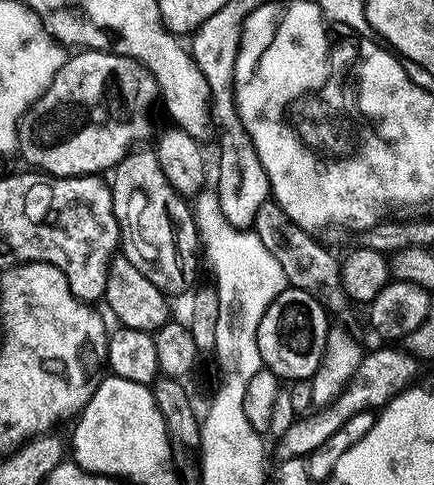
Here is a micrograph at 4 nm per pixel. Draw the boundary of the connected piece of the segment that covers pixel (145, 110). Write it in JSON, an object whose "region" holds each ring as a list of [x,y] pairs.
{"region":[[[90,49],[80,50],[79,55],[72,54],[67,60],[67,64],[60,69],[53,77],[49,89],[39,98],[36,103],[28,107],[27,112],[19,121],[19,146],[18,154],[23,154],[23,159],[28,168],[38,169],[52,177],[70,177],[73,175],[94,175],[103,173],[103,170],[114,168],[115,164],[120,163],[122,159],[139,143],[142,139],[147,139],[151,135],[151,123],[147,118],[151,115],[151,106],[156,106],[160,98],[159,87],[155,83],[155,78],[149,73],[145,65],[141,65],[135,59],[130,59],[127,55],[114,55],[111,51],[92,51]]]}

